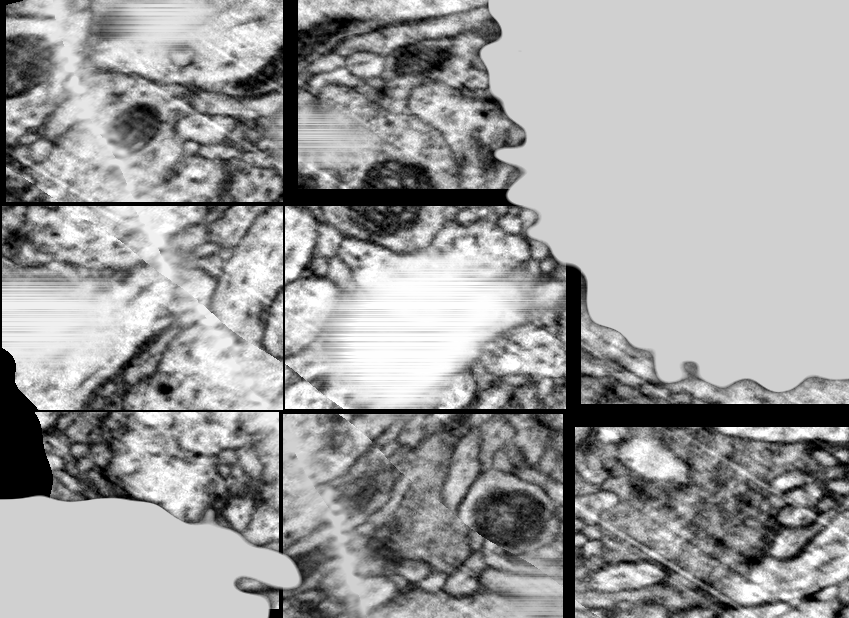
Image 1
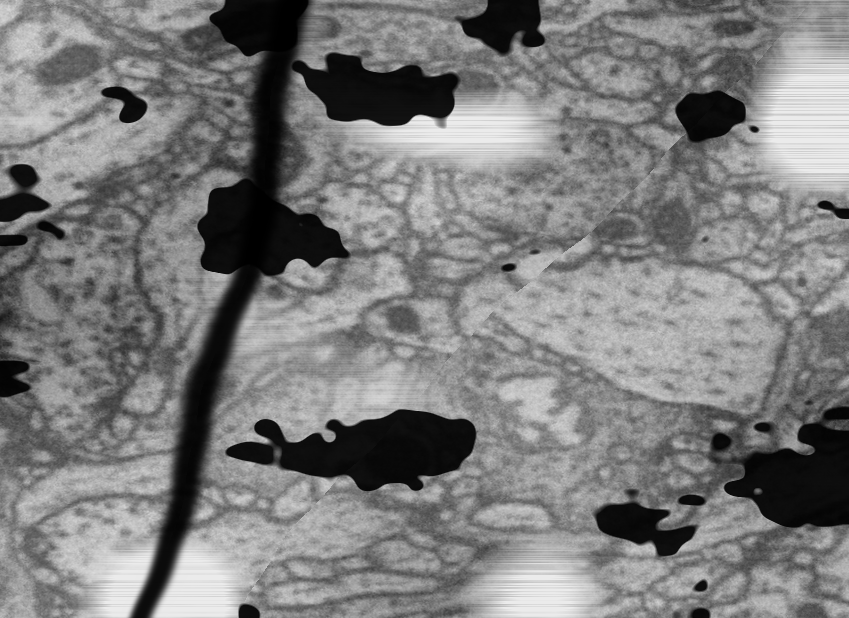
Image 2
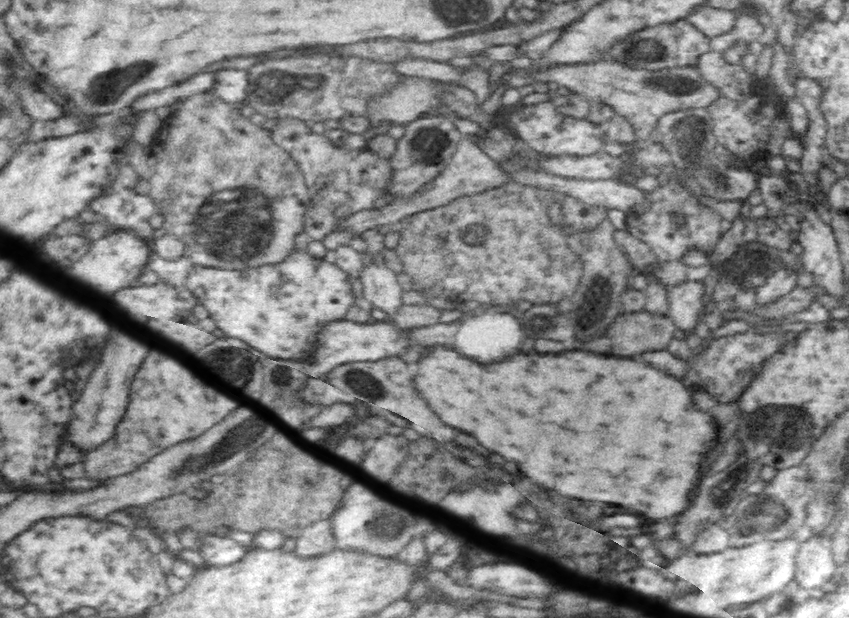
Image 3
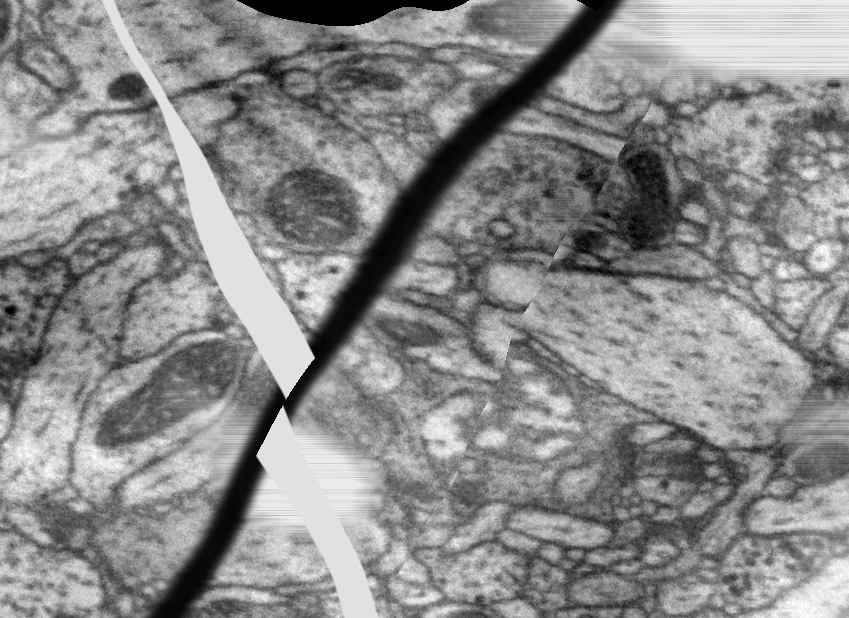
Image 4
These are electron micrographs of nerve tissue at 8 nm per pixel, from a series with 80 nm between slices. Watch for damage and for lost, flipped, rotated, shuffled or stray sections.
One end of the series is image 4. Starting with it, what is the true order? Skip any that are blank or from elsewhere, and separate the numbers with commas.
4, 3, 2, 1

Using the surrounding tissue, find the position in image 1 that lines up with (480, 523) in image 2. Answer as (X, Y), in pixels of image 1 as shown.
(612, 585)

